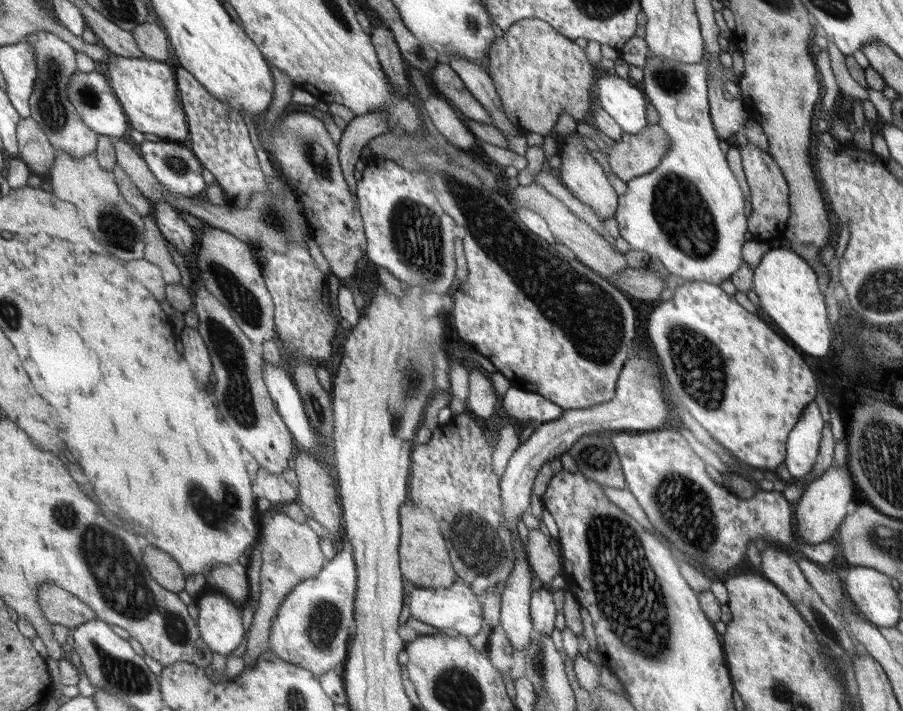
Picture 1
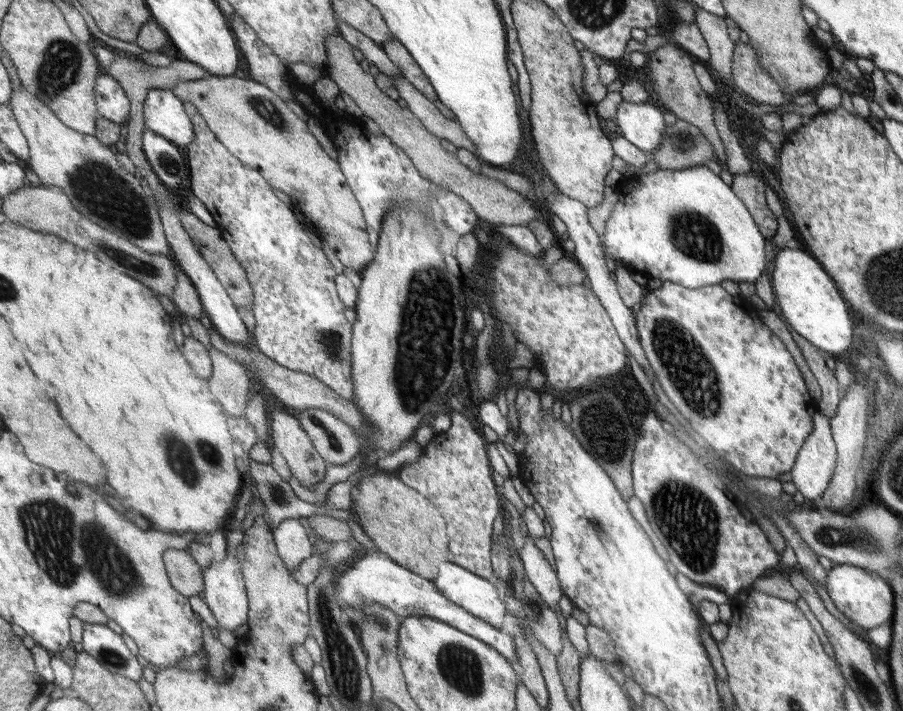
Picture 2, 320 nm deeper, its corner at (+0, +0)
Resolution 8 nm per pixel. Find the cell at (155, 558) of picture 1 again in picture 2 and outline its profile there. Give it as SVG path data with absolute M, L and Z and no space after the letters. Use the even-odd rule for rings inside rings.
M172 547L164 554L166 570L172 585L183 596L199 596L204 592L205 570L197 564L195 557L186 547Z

